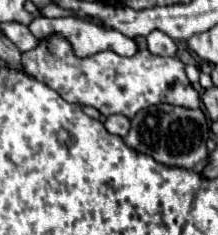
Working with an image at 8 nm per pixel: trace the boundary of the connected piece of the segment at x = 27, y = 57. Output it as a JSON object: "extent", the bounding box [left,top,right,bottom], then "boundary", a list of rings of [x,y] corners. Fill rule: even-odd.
{"extent":[21,34,201,118],"boundary":[[[51,34],[47,40],[21,54],[21,68],[35,80],[47,84],[63,100],[79,106],[93,106],[103,116],[123,114],[133,118],[141,108],[149,104],[177,104],[183,108],[199,108],[201,98],[193,84],[185,76],[185,66],[179,58],[155,56],[147,50],[145,36],[133,38],[137,44],[135,56],[119,56],[113,50],[103,50],[87,58],[79,58],[71,42],[61,34]]]}

